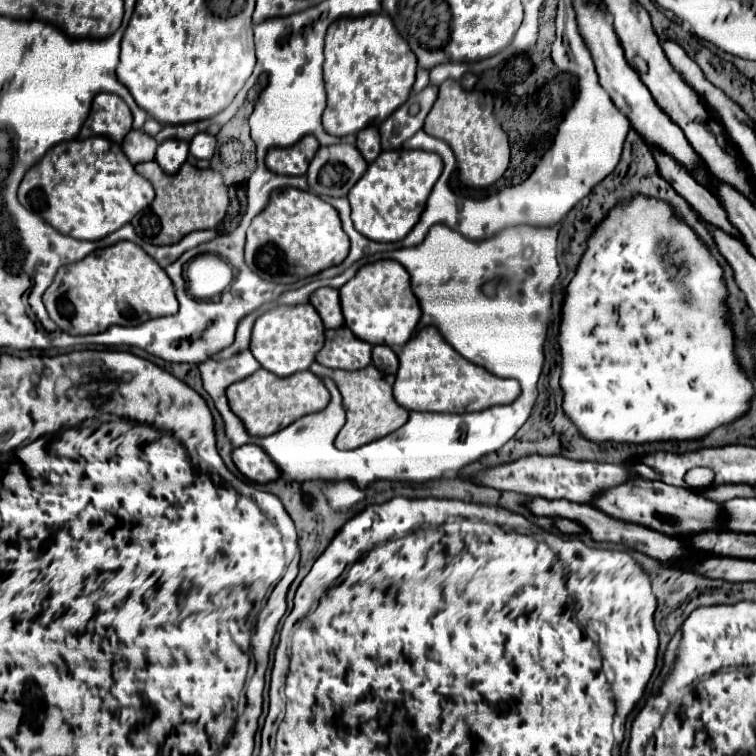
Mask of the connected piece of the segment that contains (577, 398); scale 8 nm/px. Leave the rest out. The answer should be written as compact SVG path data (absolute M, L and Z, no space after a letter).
M636 197L636 201L624 201L620 209L612 209L608 217L588 239L588 251L584 253L574 279L566 289L562 325L560 325L560 351L562 351L562 377L560 385L564 391L564 411L580 429L580 433L594 443L656 443L656 441L688 441L700 439L712 429L732 423L748 411L748 401L754 395L752 383L738 365L732 345L732 329L726 323L726 285L722 281L722 269L718 261L708 253L708 247L700 243L694 231L672 217L672 211L664 201L648 201L648 197Z

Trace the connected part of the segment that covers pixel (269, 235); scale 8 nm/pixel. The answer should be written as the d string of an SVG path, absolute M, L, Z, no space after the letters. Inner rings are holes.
M286 187L286 189L276 189L270 197L268 207L256 215L248 227L248 237L246 237L246 265L264 277L264 281L272 283L296 283L304 277L312 277L328 267L340 265L348 257L350 241L348 235L342 231L340 217L336 209L332 209L330 203L322 201L320 197L312 195L310 191Z

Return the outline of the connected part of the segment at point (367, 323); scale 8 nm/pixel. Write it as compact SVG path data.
M382 259L372 265L364 265L354 279L350 279L340 289L342 313L346 319L346 327L356 333L356 337L372 343L372 345L404 345L414 333L420 321L420 305L410 289L408 271L392 259Z

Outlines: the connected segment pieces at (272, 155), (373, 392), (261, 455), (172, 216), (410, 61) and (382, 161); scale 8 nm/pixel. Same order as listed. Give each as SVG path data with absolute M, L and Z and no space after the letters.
M306 135L292 147L274 147L266 155L266 165L278 175L306 175L308 163L312 161L320 143L316 137Z
M317 362L310 366L310 371L321 378L330 378L336 381L342 399L344 399L344 411L346 411L346 425L340 429L336 437L336 447L338 449L356 449L366 443L372 443L376 439L386 437L388 433L400 429L408 421L408 409L400 407L394 401L392 395L392 383L394 375L386 375L378 371L374 365L368 365L366 369L358 371L342 371L342 369L330 369Z
M258 445L236 447L232 451L232 461L238 471L254 483L268 483L280 475L276 463Z
M156 161L138 163L136 171L142 173L142 177L146 177L156 189L156 199L150 205L152 211L148 211L150 215L136 215L132 221L136 235L142 241L152 245L172 245L190 231L214 229L224 219L228 209L228 191L218 171L198 169L184 163L176 175L166 175Z
M386 13L338 19L328 27L324 47L324 83L328 105L322 125L330 135L344 137L368 125L382 123L410 95L416 79L416 55L396 33Z
M414 149L382 151L380 157L368 165L364 177L352 187L352 193L348 193L352 221L358 233L378 243L394 243L404 239L418 223L440 173L442 159L436 153Z

